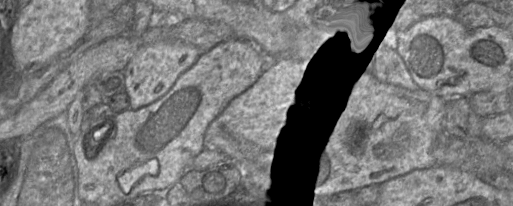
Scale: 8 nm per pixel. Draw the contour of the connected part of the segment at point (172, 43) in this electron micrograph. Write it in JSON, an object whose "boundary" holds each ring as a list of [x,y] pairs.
{"boundary":[[[161,40],[141,47],[123,71],[129,108],[138,110],[163,97],[177,79],[196,63],[201,54],[196,46],[177,40]]]}

